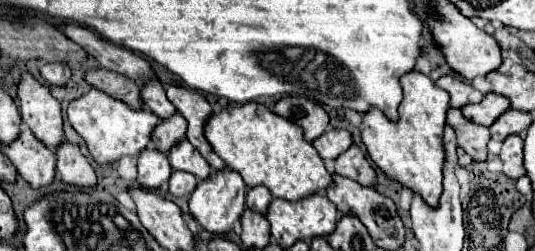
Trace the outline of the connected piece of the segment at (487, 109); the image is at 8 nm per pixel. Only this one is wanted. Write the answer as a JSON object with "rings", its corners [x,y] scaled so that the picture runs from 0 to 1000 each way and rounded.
{"rings":[[[908,375],[901,406],[893,414],[871,414],[864,430],[864,454],[886,486],[886,494],[901,494],[901,502],[916,502],[938,446],[946,446],[953,430],[953,406],[942,382],[931,375]]]}

